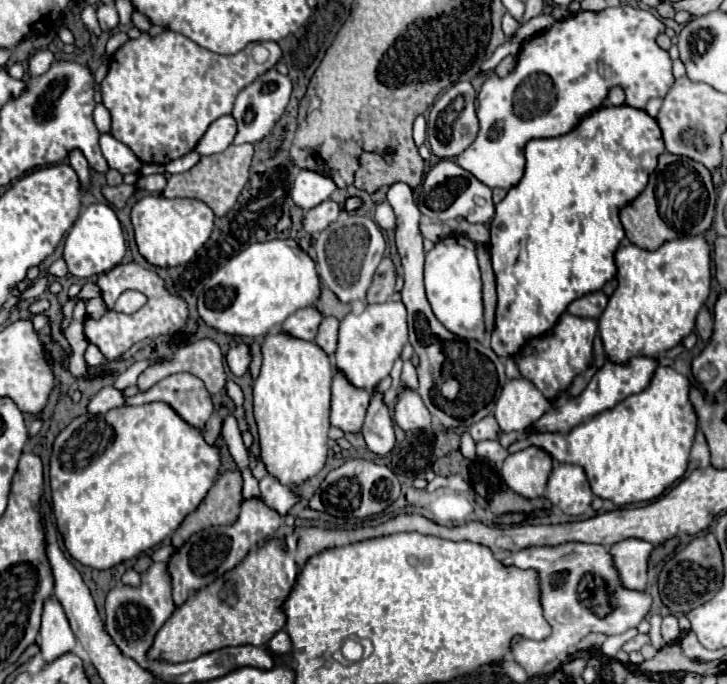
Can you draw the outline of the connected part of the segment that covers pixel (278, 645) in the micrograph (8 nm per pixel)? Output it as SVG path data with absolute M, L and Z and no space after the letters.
M281 630L281 632L277 632L273 638L271 638L271 642L269 642L269 648L275 652L275 654L285 654L285 652L289 652L291 650L291 638L289 638L289 634L285 632L285 630Z

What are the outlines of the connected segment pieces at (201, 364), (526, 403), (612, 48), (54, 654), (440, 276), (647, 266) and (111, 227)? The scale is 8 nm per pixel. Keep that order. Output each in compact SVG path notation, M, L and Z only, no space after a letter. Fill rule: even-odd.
M205 340L205 342L193 342L187 346L187 349L179 349L171 358L165 358L165 362L157 362L149 366L145 372L141 372L139 390L151 388L155 382L175 372L195 374L205 382L211 394L217 394L219 390L223 390L227 382L219 346L213 340Z
M513 378L501 390L495 418L503 432L521 432L549 410L549 400L527 378Z
M629 4L605 8L601 12L579 10L575 16L557 20L547 32L535 36L529 44L525 44L525 48L519 52L517 66L509 76L491 76L483 82L477 108L481 130L477 140L461 156L455 158L457 164L489 188L499 186L509 190L523 176L525 144L533 138L555 138L571 132L585 114L597 110L603 104L611 86L623 86L627 94L625 104L635 108L643 108L649 98L663 98L673 86L675 78L671 72L669 54L655 42L661 32L665 32L665 24L657 16Z
M55 598L45 602L39 636L41 636L39 648L41 648L41 656L43 656L45 664L75 650L75 644L77 644L75 634L69 626L69 620L67 620L61 604Z
M451 234L445 240L439 240L431 252L425 256L425 290L429 304L439 318L439 322L461 338L483 340L485 318L483 318L483 298L481 298L481 272L477 264L475 244L463 234Z
M703 236L669 240L653 252L629 244L615 252L615 266L617 288L599 318L609 360L623 364L633 356L659 356L695 330L697 312L711 292L711 248Z
M107 204L87 206L79 214L79 218L75 220L75 224L71 226L65 238L63 258L67 262L69 272L79 278L89 278L89 276L115 268L123 260L123 256L125 256L125 238L123 238L123 230L121 230L115 210Z

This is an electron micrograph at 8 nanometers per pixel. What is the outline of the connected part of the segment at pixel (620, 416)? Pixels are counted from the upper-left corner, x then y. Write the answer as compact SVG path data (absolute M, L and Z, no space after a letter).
M657 366L651 382L639 394L627 396L613 410L581 422L567 434L531 434L509 446L509 453L529 444L545 448L557 462L577 464L585 470L591 490L617 506L657 498L687 470L691 444L697 432L697 414L689 402L689 380L669 366Z

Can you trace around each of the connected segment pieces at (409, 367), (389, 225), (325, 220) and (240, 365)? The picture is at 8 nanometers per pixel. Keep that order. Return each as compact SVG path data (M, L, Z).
M405 360L405 362L403 362L401 386L407 386L407 388L417 388L417 372L415 372L415 366L411 364L411 360Z
M381 202L377 206L377 212L375 212L375 222L379 224L379 228L387 230L387 232L393 232L395 230L395 216L393 216L393 208L389 208L387 202Z
M325 200L313 208L309 208L305 214L303 214L303 228L309 232L309 234L315 234L315 232L321 232L325 230L333 220L337 220L341 208L337 202L333 200Z
M239 344L235 348L231 348L225 356L229 370L235 376L243 376L249 370L249 362L251 362L251 354L249 354L249 346L247 344Z

